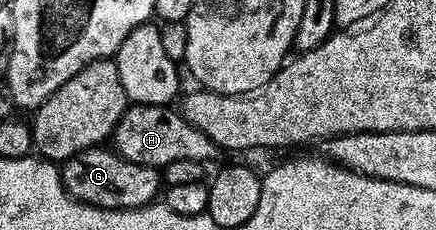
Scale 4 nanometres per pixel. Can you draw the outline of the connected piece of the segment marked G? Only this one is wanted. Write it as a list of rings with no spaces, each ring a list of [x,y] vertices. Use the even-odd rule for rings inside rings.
[[[111,148],[83,150],[66,158],[61,164],[61,177],[67,193],[76,202],[100,206],[103,210],[139,210],[152,205],[161,194],[161,174],[156,167],[133,164],[133,160],[125,160]]]

